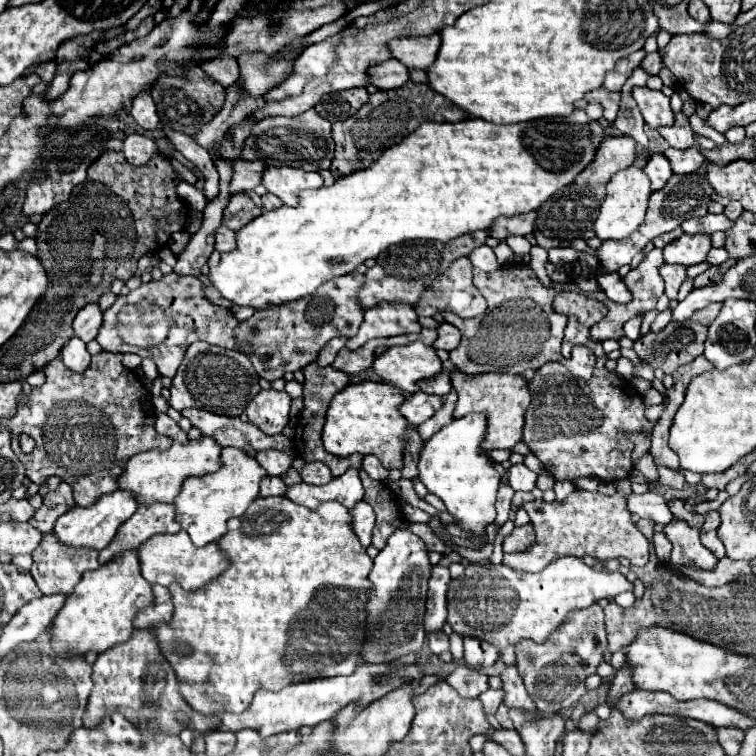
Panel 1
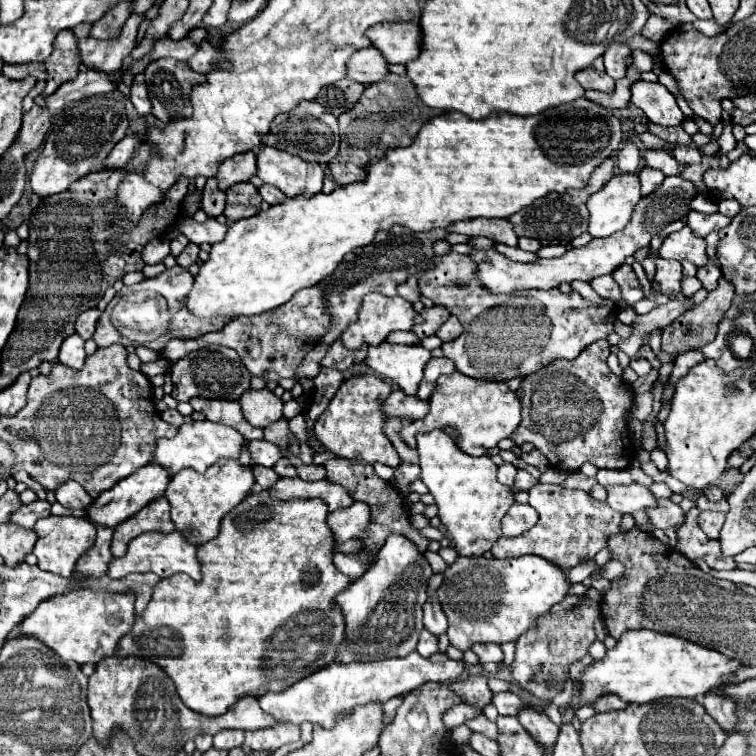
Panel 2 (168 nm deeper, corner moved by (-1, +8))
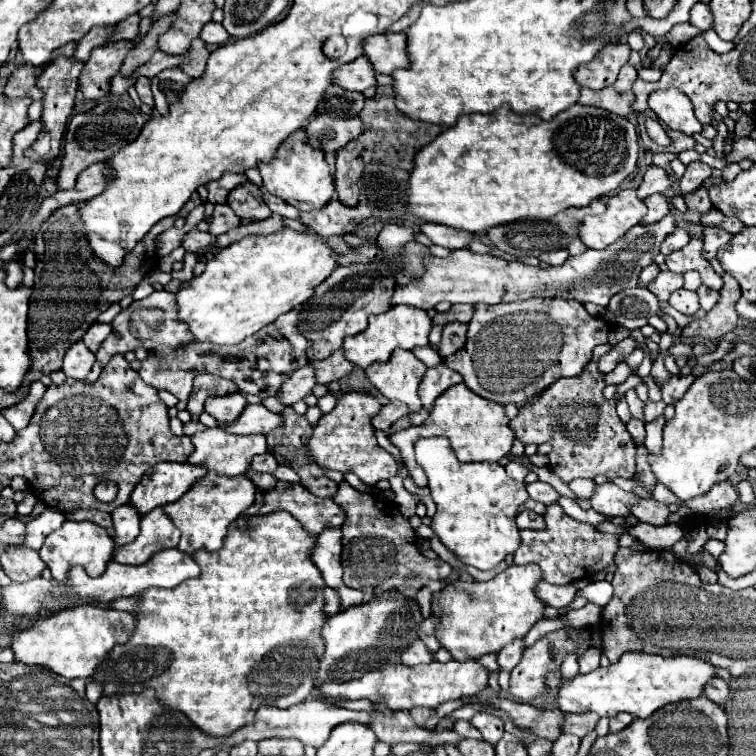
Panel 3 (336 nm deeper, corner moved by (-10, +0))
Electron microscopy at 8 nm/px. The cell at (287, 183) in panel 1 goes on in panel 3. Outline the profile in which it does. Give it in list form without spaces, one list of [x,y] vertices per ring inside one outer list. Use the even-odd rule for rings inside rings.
[[[296,129],[284,139],[270,163],[258,163],[262,185],[270,195],[284,199],[294,205],[298,211],[316,211],[322,209],[334,195],[334,179],[330,167],[320,149],[312,147],[304,129]]]

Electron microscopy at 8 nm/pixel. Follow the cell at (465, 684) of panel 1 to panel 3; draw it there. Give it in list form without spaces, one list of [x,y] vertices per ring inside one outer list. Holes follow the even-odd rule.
[[[478,713],[470,719],[470,723],[482,733],[484,741],[488,741],[490,745],[496,745],[502,739],[502,733],[504,733],[504,721],[502,719],[496,719],[494,715]]]

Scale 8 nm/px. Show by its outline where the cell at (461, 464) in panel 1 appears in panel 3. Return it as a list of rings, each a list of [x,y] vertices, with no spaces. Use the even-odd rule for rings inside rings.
[[[420,439],[416,443],[416,461],[428,475],[428,487],[436,503],[436,515],[432,517],[432,531],[438,539],[452,551],[464,565],[488,571],[494,569],[508,553],[514,553],[520,545],[520,531],[514,523],[516,513],[526,503],[526,485],[514,481],[506,475],[504,467],[498,463],[462,463],[452,455],[448,439]]]

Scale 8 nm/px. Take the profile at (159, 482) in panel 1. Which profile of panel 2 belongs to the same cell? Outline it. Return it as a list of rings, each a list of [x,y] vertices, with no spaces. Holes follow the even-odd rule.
[[[207,419],[191,421],[191,423],[185,423],[183,427],[179,427],[175,437],[159,439],[155,443],[155,451],[153,451],[151,461],[157,463],[159,467],[167,469],[169,475],[179,473],[183,467],[191,467],[191,469],[203,473],[207,467],[211,467],[221,457],[239,457],[239,451],[241,451],[243,443],[245,443],[245,439],[227,425],[211,423]]]

